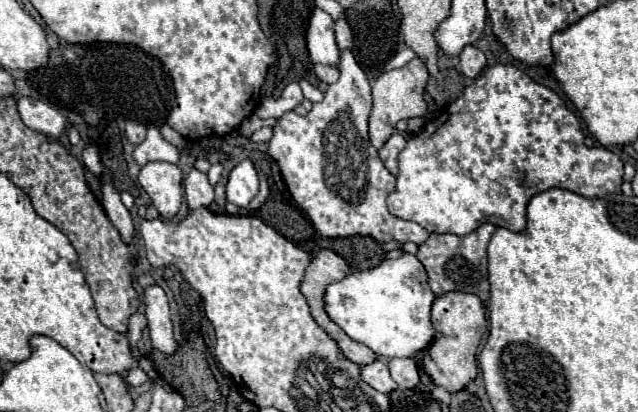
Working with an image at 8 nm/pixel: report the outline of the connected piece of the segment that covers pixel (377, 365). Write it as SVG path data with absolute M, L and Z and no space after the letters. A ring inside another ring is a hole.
M377 359L369 365L361 367L361 377L363 381L367 381L373 389L377 389L379 393L391 393L393 389L397 389L397 383L391 379L387 363Z

